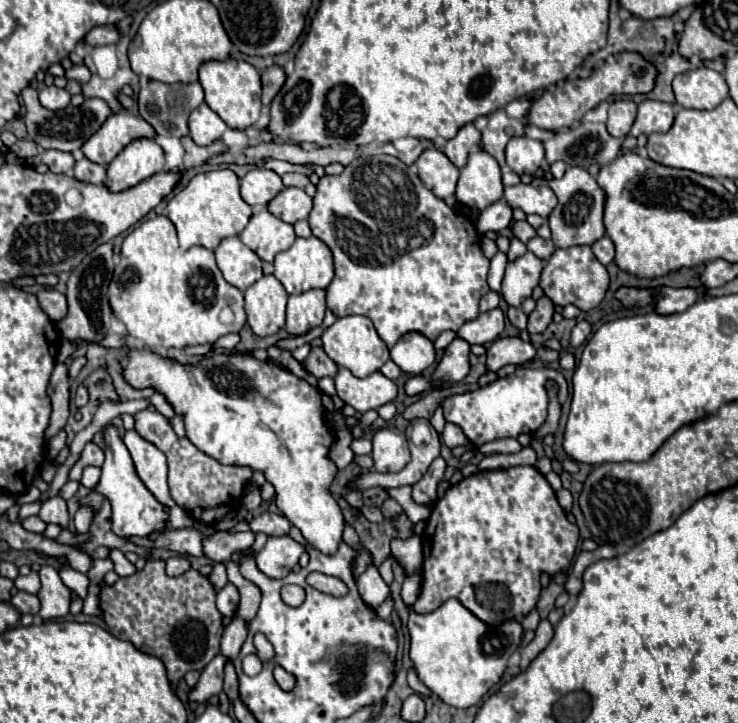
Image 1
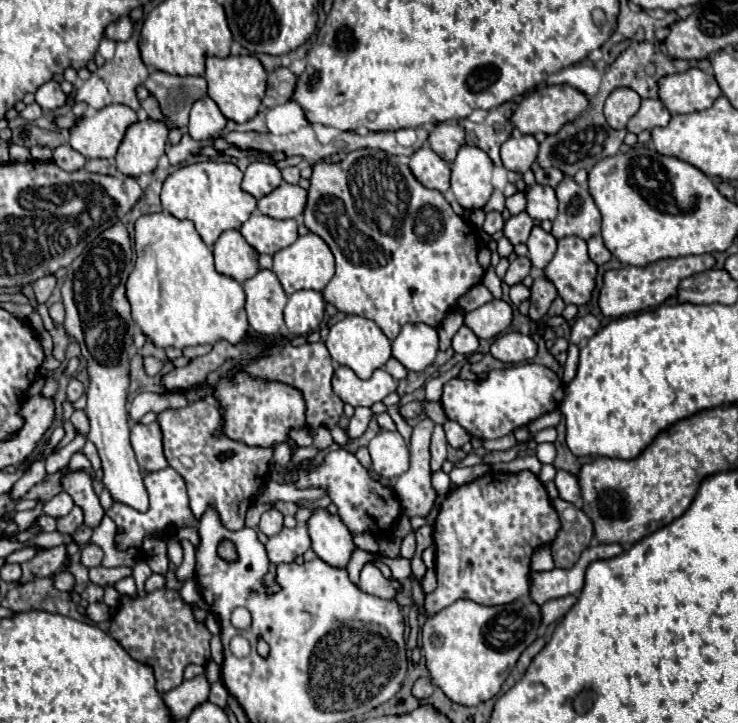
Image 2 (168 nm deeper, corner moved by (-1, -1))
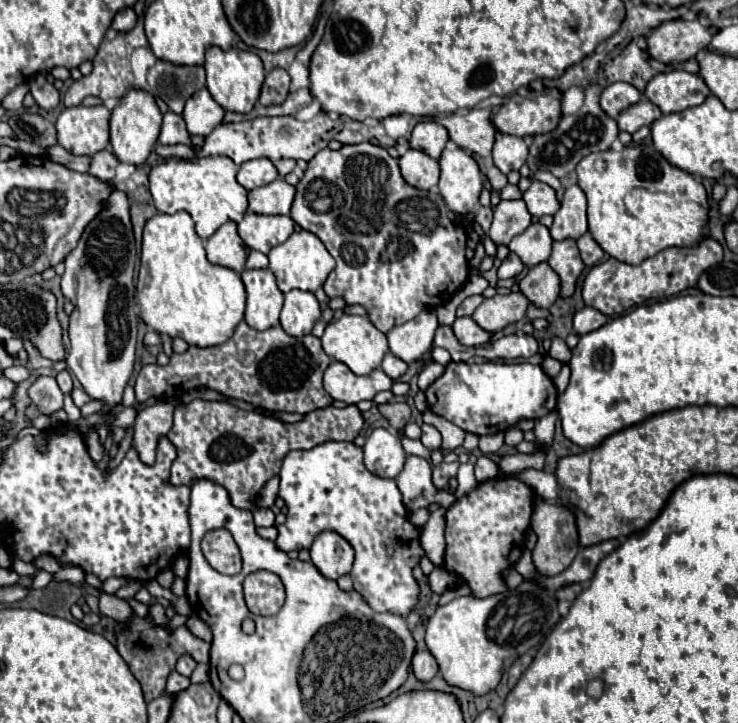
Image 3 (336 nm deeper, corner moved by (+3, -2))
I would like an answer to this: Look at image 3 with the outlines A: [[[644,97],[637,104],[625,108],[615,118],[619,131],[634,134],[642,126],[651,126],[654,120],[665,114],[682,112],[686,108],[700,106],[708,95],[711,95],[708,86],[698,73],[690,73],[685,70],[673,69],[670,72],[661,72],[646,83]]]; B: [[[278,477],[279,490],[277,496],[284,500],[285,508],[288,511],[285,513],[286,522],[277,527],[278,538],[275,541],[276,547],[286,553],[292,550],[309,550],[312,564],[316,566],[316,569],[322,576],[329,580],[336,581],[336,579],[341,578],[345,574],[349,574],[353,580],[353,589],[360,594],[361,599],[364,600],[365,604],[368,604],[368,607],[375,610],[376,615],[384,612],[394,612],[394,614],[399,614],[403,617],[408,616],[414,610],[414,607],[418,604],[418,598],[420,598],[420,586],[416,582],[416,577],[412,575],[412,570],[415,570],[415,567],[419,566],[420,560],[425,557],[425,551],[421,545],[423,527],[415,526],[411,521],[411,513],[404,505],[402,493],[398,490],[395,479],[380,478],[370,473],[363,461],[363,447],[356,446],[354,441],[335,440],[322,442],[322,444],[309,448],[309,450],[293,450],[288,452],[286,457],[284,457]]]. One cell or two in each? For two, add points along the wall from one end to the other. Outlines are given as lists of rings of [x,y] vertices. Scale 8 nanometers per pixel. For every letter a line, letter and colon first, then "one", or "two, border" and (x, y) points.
A: two, border (644, 97), (649, 99), (662, 115)
B: two, border (309, 549), (313, 540), (322, 531), (337, 532), (354, 553), (349, 573)

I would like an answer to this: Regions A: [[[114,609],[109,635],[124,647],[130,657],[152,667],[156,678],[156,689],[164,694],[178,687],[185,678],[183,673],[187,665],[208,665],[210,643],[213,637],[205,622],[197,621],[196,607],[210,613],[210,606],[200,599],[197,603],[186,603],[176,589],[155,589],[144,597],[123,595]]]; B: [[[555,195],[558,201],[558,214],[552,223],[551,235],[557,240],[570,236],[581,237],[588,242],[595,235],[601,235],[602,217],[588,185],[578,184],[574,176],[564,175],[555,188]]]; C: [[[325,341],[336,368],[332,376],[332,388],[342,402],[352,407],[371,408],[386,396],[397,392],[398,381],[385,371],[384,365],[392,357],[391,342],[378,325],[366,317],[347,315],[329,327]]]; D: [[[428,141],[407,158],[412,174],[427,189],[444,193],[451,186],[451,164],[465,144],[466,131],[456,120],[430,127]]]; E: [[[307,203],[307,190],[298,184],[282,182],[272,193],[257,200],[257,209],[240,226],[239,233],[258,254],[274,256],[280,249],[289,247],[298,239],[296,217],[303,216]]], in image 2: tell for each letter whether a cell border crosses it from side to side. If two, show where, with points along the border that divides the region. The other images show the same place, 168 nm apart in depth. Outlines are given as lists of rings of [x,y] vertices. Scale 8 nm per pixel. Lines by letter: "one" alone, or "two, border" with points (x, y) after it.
A: one
B: one
C: two, border (336, 365), (349, 366), (364, 379), (368, 378), (378, 368), (383, 368)
D: two, border (428, 143), (441, 158), (450, 164)
E: two, border (257, 209), (273, 218), (293, 218), (295, 220)

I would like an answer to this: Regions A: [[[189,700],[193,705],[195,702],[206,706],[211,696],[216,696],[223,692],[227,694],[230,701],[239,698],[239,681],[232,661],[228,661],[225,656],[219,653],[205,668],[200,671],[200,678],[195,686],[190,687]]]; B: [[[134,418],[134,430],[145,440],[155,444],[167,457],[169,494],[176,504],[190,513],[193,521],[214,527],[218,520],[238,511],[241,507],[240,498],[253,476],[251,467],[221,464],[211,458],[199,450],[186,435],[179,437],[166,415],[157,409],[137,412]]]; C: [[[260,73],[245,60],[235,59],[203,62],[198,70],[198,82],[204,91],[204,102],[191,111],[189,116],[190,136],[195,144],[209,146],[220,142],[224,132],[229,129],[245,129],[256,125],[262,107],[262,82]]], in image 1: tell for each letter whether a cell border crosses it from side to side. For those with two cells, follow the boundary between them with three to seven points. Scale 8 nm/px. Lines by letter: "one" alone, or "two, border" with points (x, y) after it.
A: two, border (228, 661), (223, 666), (222, 689)
B: one
C: two, border (204, 102), (216, 114), (228, 127)

